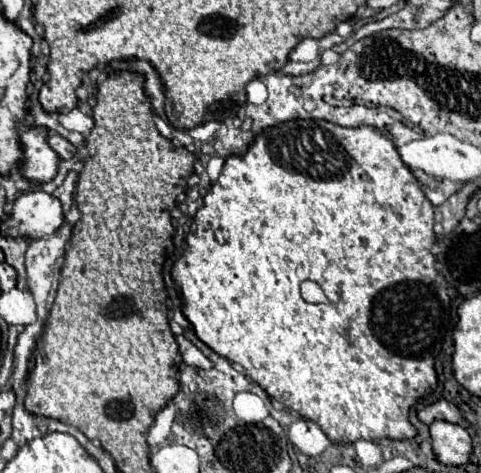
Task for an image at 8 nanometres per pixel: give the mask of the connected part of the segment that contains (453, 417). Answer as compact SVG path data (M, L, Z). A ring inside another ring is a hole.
M439 399L439 401L423 407L421 411L417 411L417 417L419 417L419 421L423 421L425 425L431 425L435 419L443 419L443 421L449 421L449 423L461 421L459 409L457 409L453 403L445 401L445 399Z

